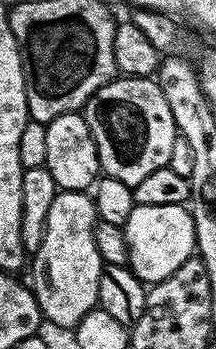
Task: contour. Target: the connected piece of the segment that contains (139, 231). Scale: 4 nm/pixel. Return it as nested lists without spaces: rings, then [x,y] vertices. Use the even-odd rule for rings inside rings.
[[[134,205],[131,219],[127,219],[123,232],[129,248],[128,268],[149,287],[159,284],[175,271],[179,271],[179,267],[183,267],[183,263],[187,263],[189,258],[194,256],[197,248],[195,223],[185,205],[171,207]]]

